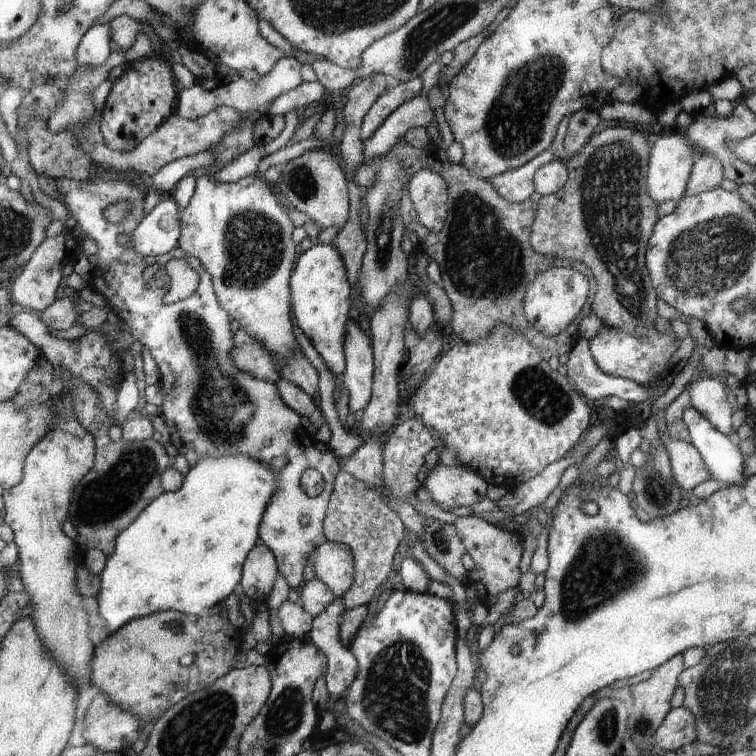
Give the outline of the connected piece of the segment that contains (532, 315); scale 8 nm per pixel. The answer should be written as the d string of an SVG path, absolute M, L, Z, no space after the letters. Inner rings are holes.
M548 267L538 273L532 282L529 282L526 298L523 300L526 320L541 335L556 336L564 332L565 328L578 316L586 302L588 292L588 279L584 274L580 274L576 268Z

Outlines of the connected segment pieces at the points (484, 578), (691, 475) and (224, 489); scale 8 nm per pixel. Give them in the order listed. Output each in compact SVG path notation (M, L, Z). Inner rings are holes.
M474 515L458 518L453 525L475 564L475 568L467 574L466 580L469 586L478 591L480 601L491 606L496 603L500 592L510 588L517 590L521 576L518 564L524 550L522 533L491 526L484 519Z
M663 433L660 434L660 440L669 452L675 481L684 492L690 493L698 484L712 479L704 459L690 440L675 441Z
M222 453L214 457L201 458L190 467L189 472L184 476L182 486L176 492L164 491L156 500L151 500L150 504L147 504L146 508L138 515L138 518L128 528L118 533L115 540L114 552L106 559L105 567L100 574L101 587L96 599L99 604L99 614L108 624L108 635L121 629L129 620L143 617L144 615L160 611L180 611L187 615L195 615L202 609L224 603L224 600L236 588L236 584L240 582L246 557L260 543L259 526L267 504L271 501L278 487L279 480L277 479L277 474L262 461L252 458L247 454L234 453L233 455L228 455Z

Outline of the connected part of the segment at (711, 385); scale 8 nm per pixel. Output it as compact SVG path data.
M704 378L688 384L691 406L694 407L716 430L724 436L732 432L732 414L734 407L728 403L726 395L728 389L724 388L720 379Z

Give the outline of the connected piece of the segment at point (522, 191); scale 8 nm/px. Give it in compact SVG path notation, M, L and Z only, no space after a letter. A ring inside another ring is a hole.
M550 150L535 156L520 168L506 171L505 173L489 178L496 192L509 203L516 204L530 199L535 191L535 172L550 161L559 160L552 155Z

